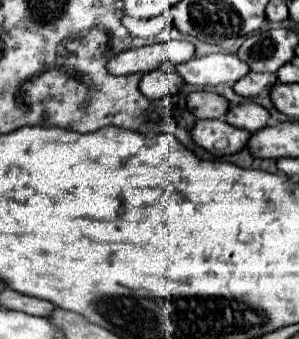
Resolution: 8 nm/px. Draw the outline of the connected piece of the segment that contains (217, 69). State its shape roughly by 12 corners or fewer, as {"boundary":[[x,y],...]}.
{"boundary":[[210,54],[176,66],[198,86],[236,84],[250,66],[236,54]]}

